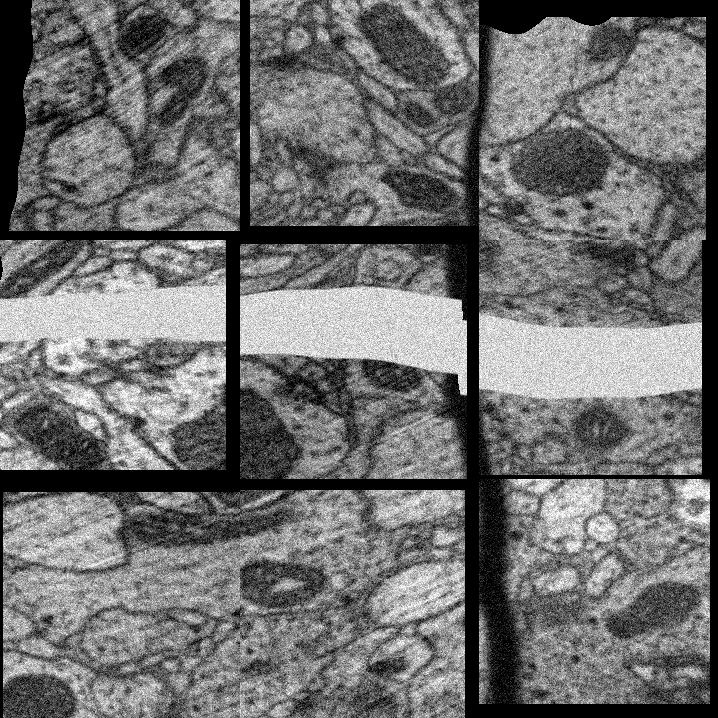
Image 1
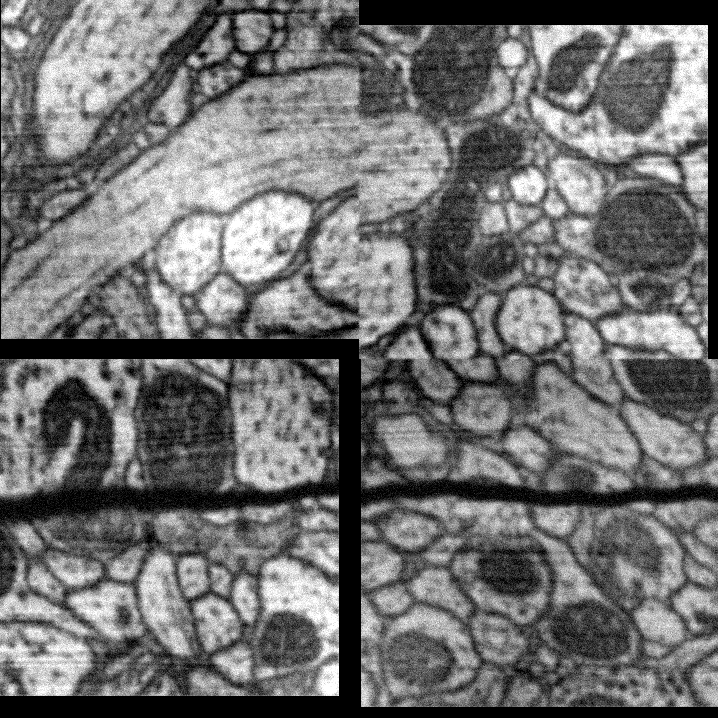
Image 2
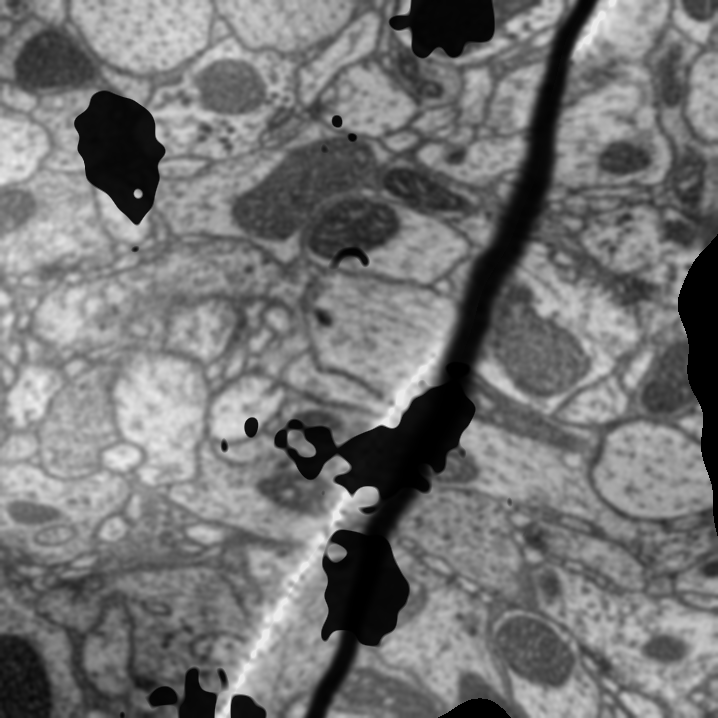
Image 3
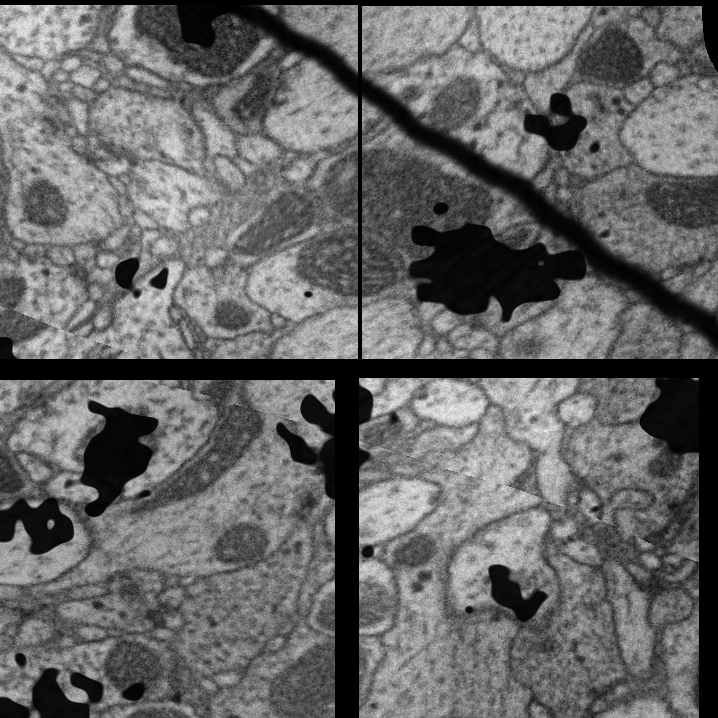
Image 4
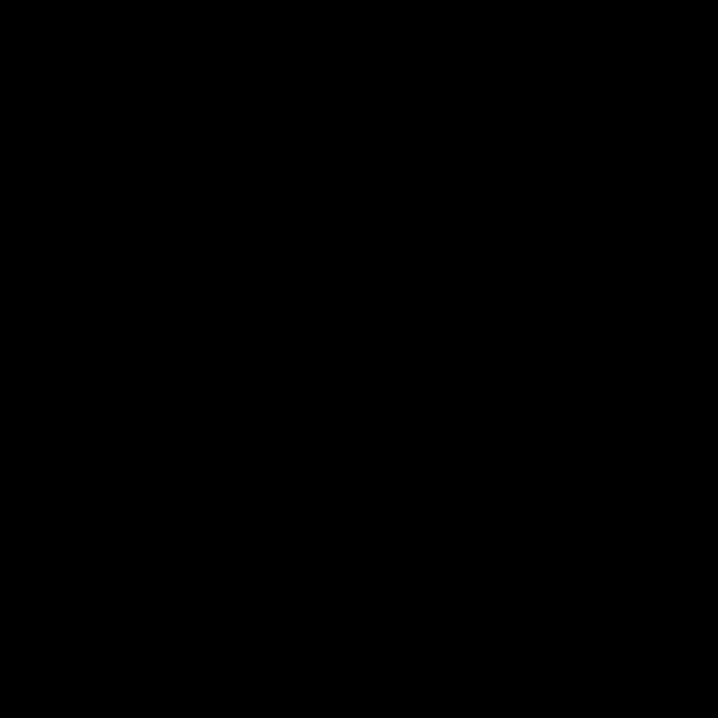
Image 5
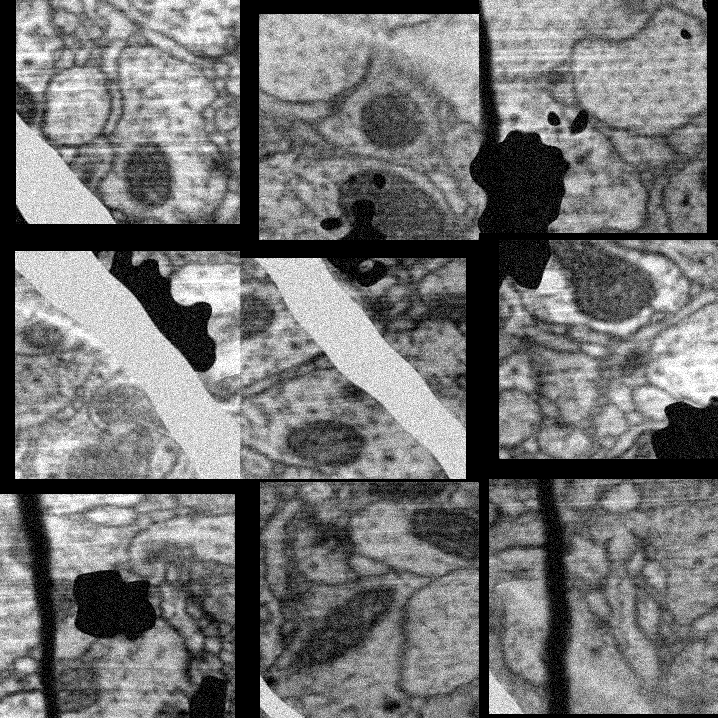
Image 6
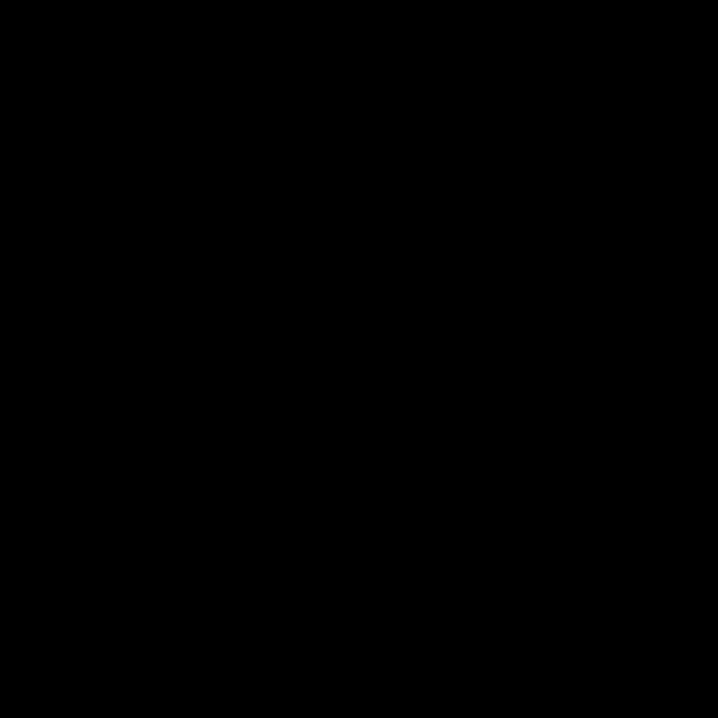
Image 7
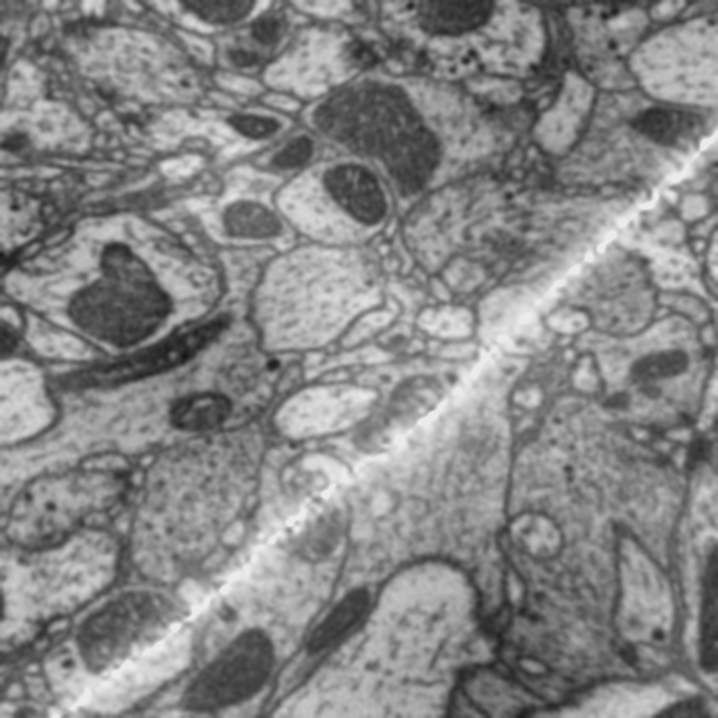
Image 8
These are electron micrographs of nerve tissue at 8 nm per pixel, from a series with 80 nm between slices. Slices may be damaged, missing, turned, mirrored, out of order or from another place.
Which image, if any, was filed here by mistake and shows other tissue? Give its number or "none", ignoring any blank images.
2

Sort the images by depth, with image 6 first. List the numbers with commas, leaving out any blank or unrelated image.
6, 4, 3, 8, 1

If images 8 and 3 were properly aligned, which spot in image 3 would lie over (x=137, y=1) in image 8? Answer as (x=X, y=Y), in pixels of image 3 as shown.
(x=550, y=26)

